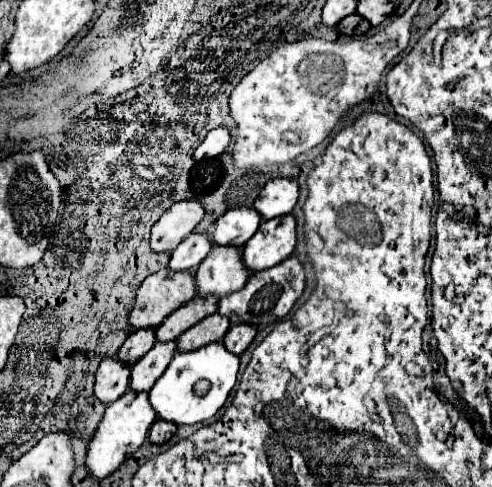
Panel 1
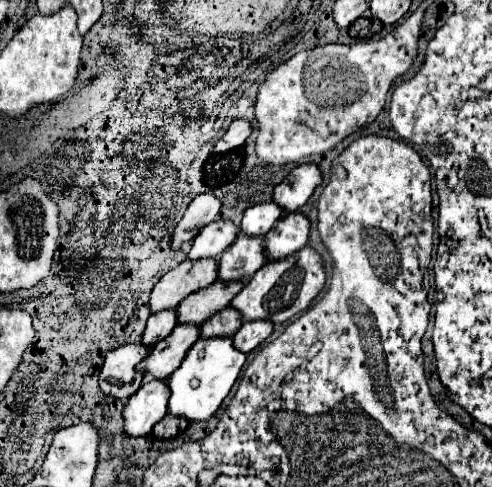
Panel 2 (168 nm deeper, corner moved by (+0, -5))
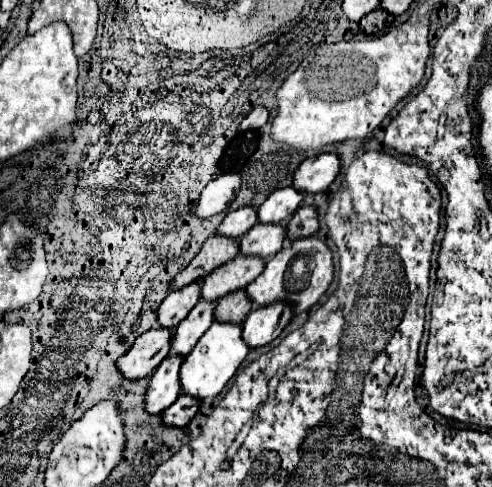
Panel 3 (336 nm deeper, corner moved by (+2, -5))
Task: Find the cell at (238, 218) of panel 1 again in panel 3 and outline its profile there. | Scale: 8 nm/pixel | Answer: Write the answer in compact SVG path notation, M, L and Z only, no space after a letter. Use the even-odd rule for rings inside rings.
M285 186L281 190L275 190L265 202L263 206L259 206L259 222L267 224L267 222L287 222L295 212L297 208L301 206L301 200L303 200L303 194L301 190L293 188L293 186Z

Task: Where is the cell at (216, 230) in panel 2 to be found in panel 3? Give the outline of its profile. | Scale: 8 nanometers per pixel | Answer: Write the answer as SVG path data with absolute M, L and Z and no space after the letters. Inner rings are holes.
M243 206L235 212L229 212L225 220L219 224L217 232L229 238L239 238L255 224L257 224L257 210L253 206Z

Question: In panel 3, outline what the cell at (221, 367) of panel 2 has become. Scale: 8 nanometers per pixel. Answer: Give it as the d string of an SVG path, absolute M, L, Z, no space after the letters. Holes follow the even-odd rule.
M217 322L201 336L199 344L187 354L183 366L181 366L181 386L185 394L191 394L199 400L215 398L223 386L231 380L231 376L237 372L241 362L245 360L249 352L249 346L241 338L241 326L229 324L229 322Z

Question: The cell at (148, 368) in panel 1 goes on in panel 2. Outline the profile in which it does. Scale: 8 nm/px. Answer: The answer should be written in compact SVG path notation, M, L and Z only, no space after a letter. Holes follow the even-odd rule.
M175 326L175 330L151 348L151 356L139 364L143 374L153 380L167 380L185 358L187 350L199 340L197 326Z

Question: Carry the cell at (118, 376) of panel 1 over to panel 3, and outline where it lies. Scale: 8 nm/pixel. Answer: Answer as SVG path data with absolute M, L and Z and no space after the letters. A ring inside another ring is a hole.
M167 328L147 330L135 340L133 348L125 356L121 356L121 360L117 360L117 368L123 372L123 376L133 380L151 374L169 354L171 336L173 332Z

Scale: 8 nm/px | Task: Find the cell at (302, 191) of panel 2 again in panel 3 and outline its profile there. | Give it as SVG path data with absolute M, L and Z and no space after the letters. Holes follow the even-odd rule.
M335 152L307 158L295 170L293 186L301 188L301 192L311 192L311 194L323 192L337 178L339 170L341 170L341 162Z

